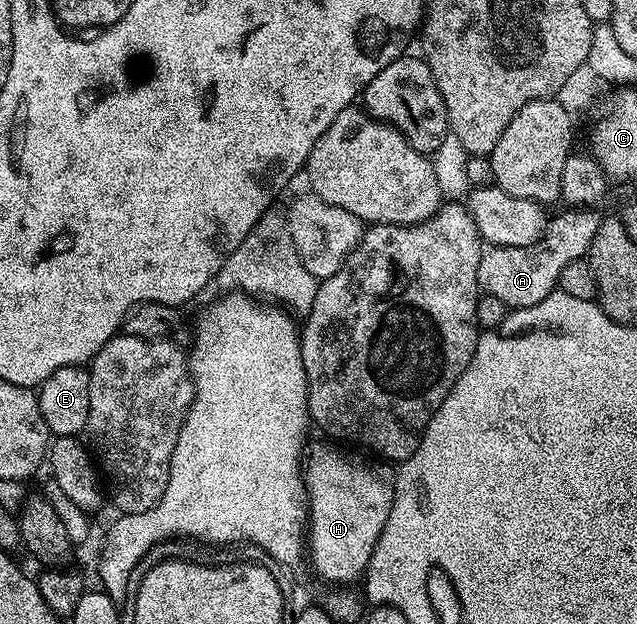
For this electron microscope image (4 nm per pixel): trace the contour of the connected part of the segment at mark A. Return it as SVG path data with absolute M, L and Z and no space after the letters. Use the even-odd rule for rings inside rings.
M564 209L561 215L556 215L553 219L551 216L547 220L544 236L536 243L531 243L525 247L489 246L481 254L478 265L478 281L481 292L498 297L498 301L505 303L509 309L538 305L538 301L542 301L551 291L557 290L559 274L562 273L562 269L575 259L583 260L587 256L590 245L594 241L594 233L600 228L600 220L601 216L592 211Z

